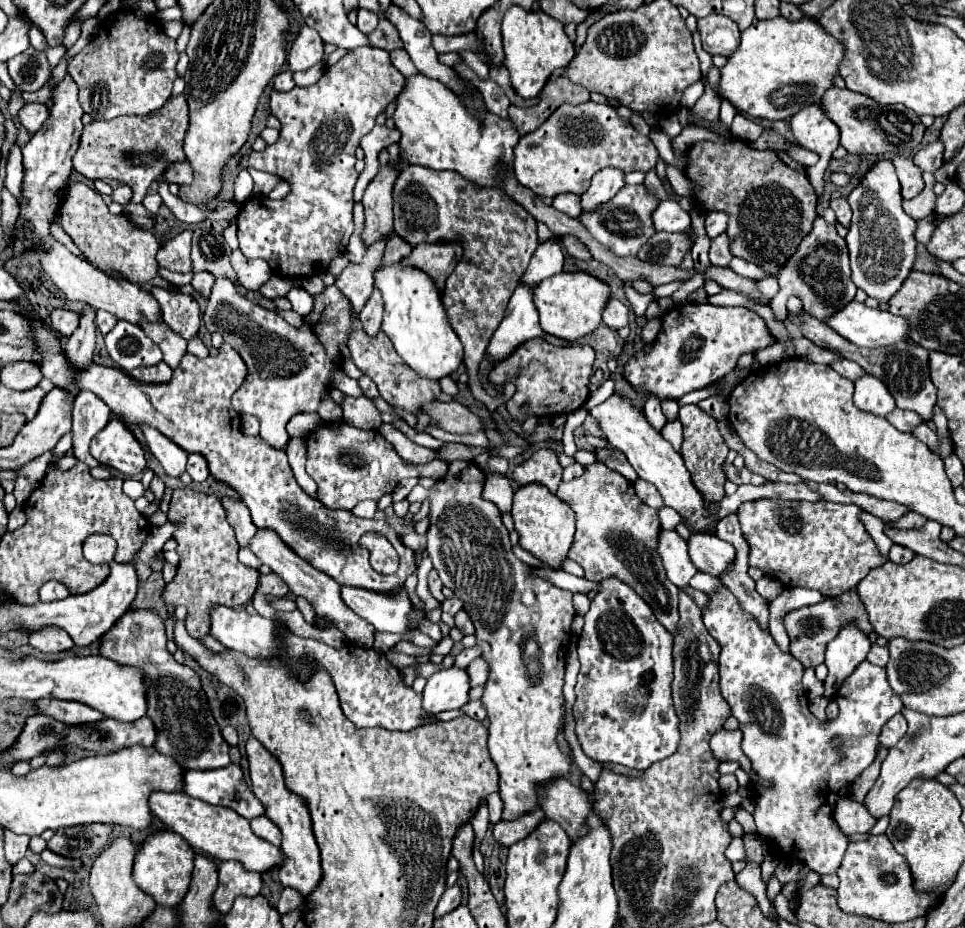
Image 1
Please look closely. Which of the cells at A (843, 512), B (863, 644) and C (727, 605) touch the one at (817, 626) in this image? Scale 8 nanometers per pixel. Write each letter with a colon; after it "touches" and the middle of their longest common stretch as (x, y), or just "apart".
A: touches (840, 594)
B: touches (838, 632)
C: touches (798, 660)

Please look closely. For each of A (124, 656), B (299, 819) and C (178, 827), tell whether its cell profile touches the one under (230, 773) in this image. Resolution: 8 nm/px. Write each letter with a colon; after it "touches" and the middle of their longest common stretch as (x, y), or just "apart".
A: touches (207, 769)
B: touches (258, 799)
C: touches (216, 804)

